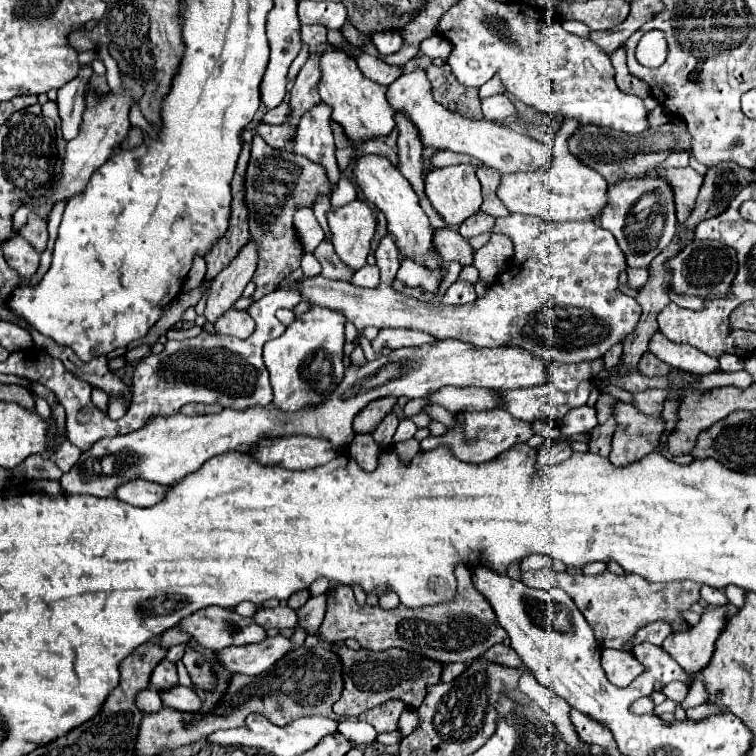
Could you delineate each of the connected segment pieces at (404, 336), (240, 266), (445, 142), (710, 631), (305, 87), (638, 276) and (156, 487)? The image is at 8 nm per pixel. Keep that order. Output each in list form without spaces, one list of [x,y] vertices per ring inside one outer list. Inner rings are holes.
[[[382,329],[376,339],[372,341],[372,349],[376,355],[380,355],[386,347],[388,349],[400,349],[400,347],[416,347],[416,345],[426,345],[436,341],[432,335],[418,333],[412,329]]]
[[[250,239],[238,255],[216,275],[212,291],[206,305],[206,319],[214,323],[224,311],[228,311],[234,301],[242,295],[246,283],[252,279],[258,265],[258,243]]]
[[[412,71],[400,75],[394,83],[388,85],[388,103],[394,107],[396,113],[404,113],[418,129],[424,147],[436,149],[450,149],[456,153],[466,153],[476,157],[478,161],[496,167],[500,173],[514,173],[514,171],[536,171],[550,167],[550,147],[540,141],[534,141],[522,131],[502,127],[500,123],[492,121],[476,121],[460,115],[456,111],[446,109],[432,97],[432,85],[424,71]]]
[[[710,611],[702,613],[702,621],[688,631],[670,633],[668,639],[662,643],[662,649],[686,671],[696,673],[706,667],[710,661],[714,639],[718,639],[718,631],[722,631],[722,623],[726,623],[726,611]]]
[[[308,59],[300,69],[290,91],[290,113],[286,117],[286,123],[298,125],[302,115],[320,103],[316,87],[318,87],[318,63],[314,63],[314,59]]]
[[[628,267],[626,273],[628,273],[630,287],[634,287],[634,289],[642,287],[642,285],[646,283],[646,279],[648,279],[648,269],[634,269],[634,267]]]
[[[134,479],[134,481],[118,487],[116,497],[134,507],[152,507],[160,499],[164,499],[168,489],[170,489],[168,485],[160,485],[160,483],[146,481],[146,479]]]

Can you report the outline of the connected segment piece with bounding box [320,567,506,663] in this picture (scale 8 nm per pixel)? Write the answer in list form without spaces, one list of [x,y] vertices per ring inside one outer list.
[[[458,567],[456,579],[458,579],[458,599],[454,599],[454,603],[442,603],[438,607],[420,607],[420,609],[408,609],[408,607],[400,605],[390,611],[386,611],[382,607],[368,607],[368,605],[358,607],[354,601],[352,589],[346,585],[338,585],[330,593],[326,617],[324,617],[324,623],[320,625],[320,635],[328,643],[346,641],[348,637],[352,637],[364,649],[372,649],[372,651],[386,651],[392,647],[400,647],[400,649],[406,649],[412,653],[422,653],[424,657],[438,661],[438,663],[468,663],[468,661],[484,655],[492,645],[502,643],[506,639],[506,631],[498,623],[488,599],[482,593],[478,593],[478,589],[474,587],[470,571],[466,567]]]

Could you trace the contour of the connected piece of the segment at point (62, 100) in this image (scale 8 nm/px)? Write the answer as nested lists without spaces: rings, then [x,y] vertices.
[[[84,65],[76,79],[66,83],[62,89],[58,89],[58,109],[62,117],[62,135],[66,141],[74,139],[78,135],[78,127],[82,123],[82,113],[86,111],[84,103],[84,87],[88,85],[92,75],[92,65]]]

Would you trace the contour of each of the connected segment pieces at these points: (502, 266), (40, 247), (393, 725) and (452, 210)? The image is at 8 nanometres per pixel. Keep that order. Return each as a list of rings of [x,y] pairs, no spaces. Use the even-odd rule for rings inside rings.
[[[492,233],[490,241],[478,251],[474,251],[474,267],[478,267],[480,279],[484,279],[486,283],[494,283],[498,275],[506,271],[512,259],[512,253],[514,253],[514,247],[510,237]]]
[[[38,213],[28,215],[28,225],[20,231],[20,235],[38,251],[42,253],[48,245],[48,221],[42,219]]]
[[[390,699],[388,703],[382,703],[380,707],[374,707],[362,715],[358,715],[360,721],[366,721],[376,727],[376,731],[386,733],[398,729],[398,717],[406,709],[406,703],[400,699]]]
[[[460,163],[460,165],[442,167],[442,169],[430,169],[426,173],[426,195],[432,207],[444,217],[448,225],[460,225],[470,215],[474,215],[482,205],[482,193],[480,193],[480,181],[476,177],[476,167],[470,163]]]

